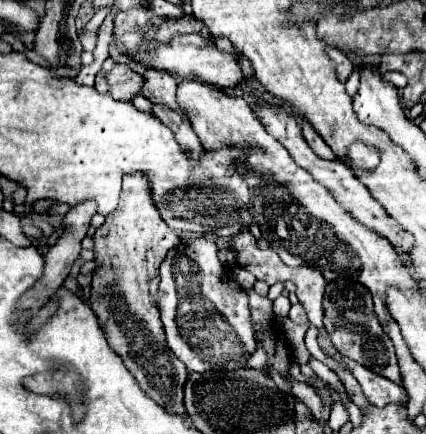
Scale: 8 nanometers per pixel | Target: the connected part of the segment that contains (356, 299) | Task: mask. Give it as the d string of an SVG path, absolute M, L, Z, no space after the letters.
M335 279L327 283L325 297L323 297L323 311L325 311L325 319L323 319L325 329L329 333L329 339L335 343L337 351L361 363L363 367L371 369L373 373L383 375L401 385L401 375L399 375L399 367L395 359L395 347L389 335L383 331L383 327L377 321L377 315L373 311L373 299L367 287L351 279Z

